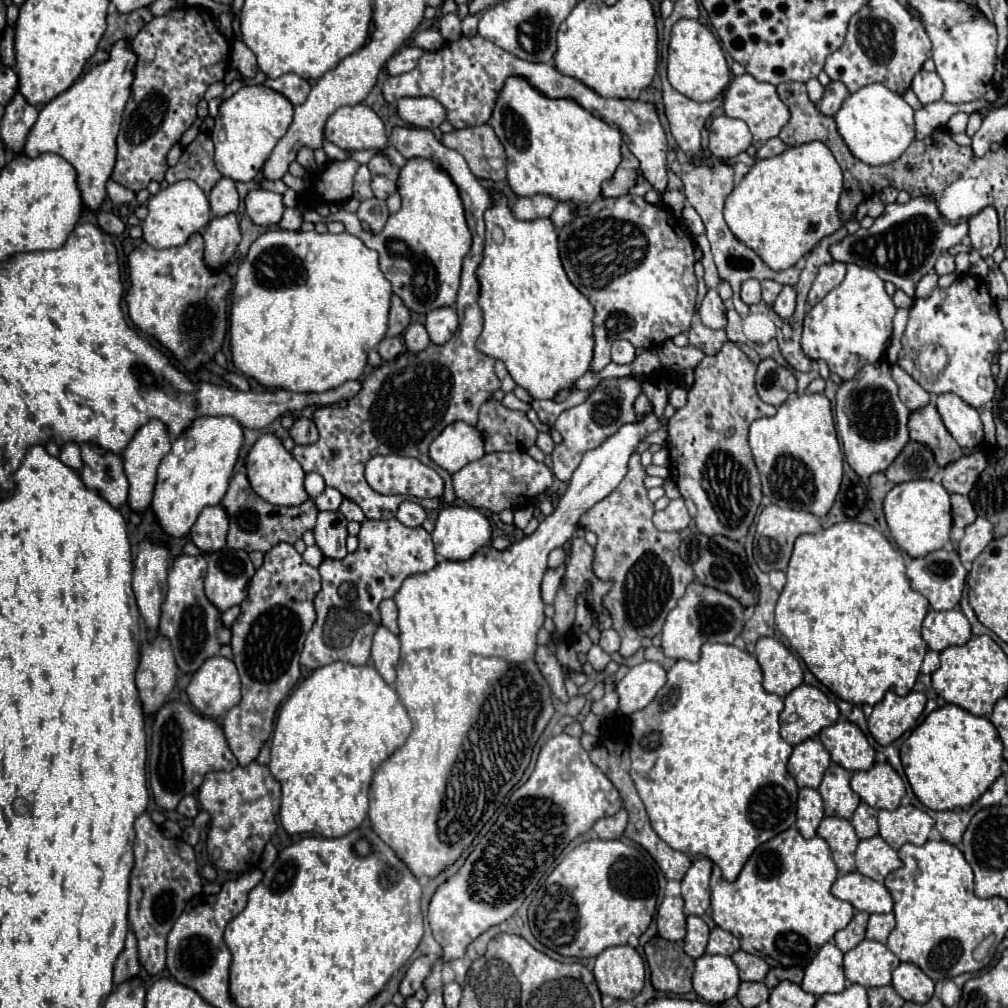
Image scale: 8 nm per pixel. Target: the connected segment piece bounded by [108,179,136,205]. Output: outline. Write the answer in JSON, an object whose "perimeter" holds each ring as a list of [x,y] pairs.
{"perimeter":[[[112,179],[108,181],[108,197],[114,201],[114,203],[130,203],[134,197],[136,197],[136,193],[134,191],[130,191],[130,189],[126,189],[126,187],[122,187],[122,185],[118,185],[118,183],[114,183]]]}

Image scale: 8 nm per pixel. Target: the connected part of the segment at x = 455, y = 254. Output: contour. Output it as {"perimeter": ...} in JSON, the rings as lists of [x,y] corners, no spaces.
{"perimeter":[[[410,159],[398,171],[396,183],[402,197],[402,207],[398,213],[388,217],[382,231],[364,231],[358,217],[342,207],[338,219],[346,225],[348,233],[360,237],[368,249],[378,251],[380,271],[392,283],[394,295],[398,295],[412,313],[426,315],[432,309],[452,307],[460,287],[462,261],[472,247],[472,235],[464,219],[458,189],[452,179],[428,159]]]}

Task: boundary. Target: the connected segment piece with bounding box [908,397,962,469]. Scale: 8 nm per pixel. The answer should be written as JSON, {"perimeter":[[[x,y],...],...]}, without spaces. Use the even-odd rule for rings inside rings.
{"perimeter":[[[932,397],[932,401],[924,409],[914,411],[910,415],[908,427],[910,427],[910,439],[920,441],[922,445],[928,445],[928,449],[932,449],[936,457],[936,463],[942,469],[948,463],[962,457],[960,445],[956,445],[956,441],[952,439],[952,435],[942,423],[942,417],[936,409],[936,397]]]}

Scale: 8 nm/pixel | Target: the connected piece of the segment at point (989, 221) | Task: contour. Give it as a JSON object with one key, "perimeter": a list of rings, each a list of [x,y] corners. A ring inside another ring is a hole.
{"perimeter":[[[994,207],[982,209],[978,215],[968,219],[970,225],[970,239],[972,247],[982,255],[990,257],[996,247],[1000,245],[1000,227],[998,227],[998,213]]]}

